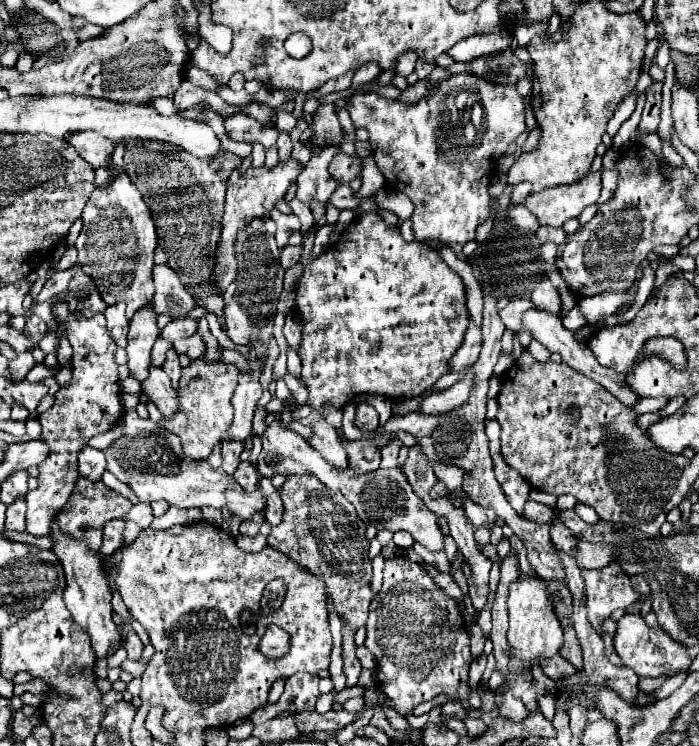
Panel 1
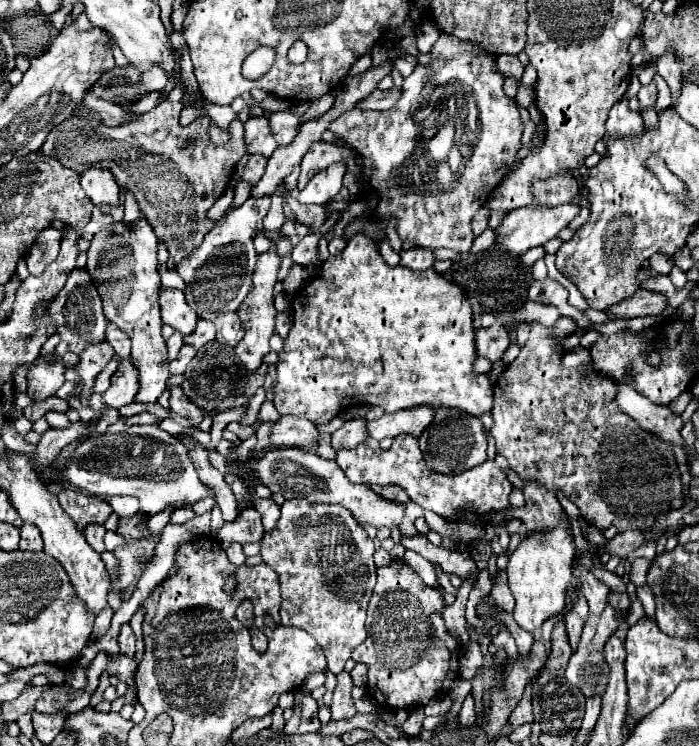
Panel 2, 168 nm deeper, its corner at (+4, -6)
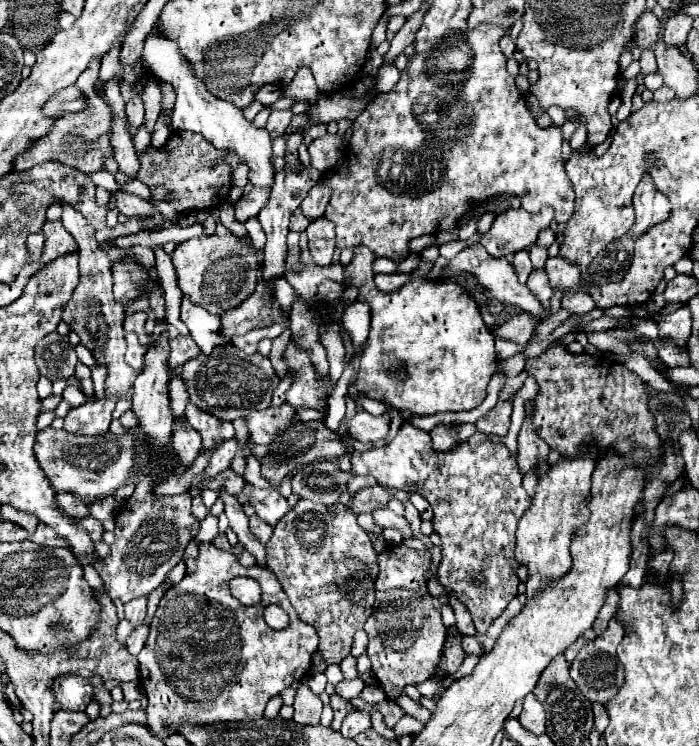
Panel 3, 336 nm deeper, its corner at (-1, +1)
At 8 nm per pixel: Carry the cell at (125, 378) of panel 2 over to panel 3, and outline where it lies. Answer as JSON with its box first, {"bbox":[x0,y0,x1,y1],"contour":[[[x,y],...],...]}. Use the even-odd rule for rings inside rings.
{"bbox":[65,398,115,436],"contour":[[[115,398],[89,400],[79,408],[73,408],[65,418],[65,430],[71,434],[89,434],[99,436],[109,430],[111,412],[115,408]]]}

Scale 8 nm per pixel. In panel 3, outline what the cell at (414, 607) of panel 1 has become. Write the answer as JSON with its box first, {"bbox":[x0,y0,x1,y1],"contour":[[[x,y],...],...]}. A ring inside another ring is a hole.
{"bbox":[365,544,447,700],"contour":[[[395,544],[395,546],[387,546],[379,556],[377,556],[377,564],[379,564],[379,576],[375,580],[375,616],[369,616],[367,624],[365,624],[365,632],[369,634],[369,646],[367,646],[367,656],[373,664],[373,674],[377,676],[377,680],[381,682],[383,690],[387,692],[389,700],[395,700],[403,688],[407,684],[419,684],[427,678],[433,676],[439,658],[441,658],[441,650],[443,650],[443,642],[447,636],[447,630],[443,628],[441,622],[441,614],[433,610],[431,606],[431,616],[403,616],[403,606],[409,598],[419,598],[421,594],[425,594],[423,598],[427,598],[427,586],[425,586],[425,574],[429,572],[429,552],[419,552],[419,550],[411,550],[403,544]]]}

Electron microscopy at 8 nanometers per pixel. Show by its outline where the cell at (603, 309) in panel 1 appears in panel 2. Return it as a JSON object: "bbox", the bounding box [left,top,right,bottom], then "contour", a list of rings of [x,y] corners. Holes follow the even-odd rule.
{"bbox":[604,289,666,319],"contour":[[[638,289],[630,299],[624,299],[622,303],[614,303],[614,307],[608,307],[604,313],[612,319],[628,319],[638,315],[660,315],[664,307],[666,307],[664,295]]]}

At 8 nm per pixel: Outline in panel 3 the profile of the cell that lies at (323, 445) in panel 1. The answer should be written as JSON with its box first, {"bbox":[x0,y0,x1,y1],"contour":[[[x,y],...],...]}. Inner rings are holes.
{"bbox":[245,402,295,444],"contour":[[[287,402],[281,406],[271,406],[263,412],[249,412],[249,416],[245,418],[249,428],[249,438],[255,444],[271,444],[291,426],[293,416],[295,410]]]}

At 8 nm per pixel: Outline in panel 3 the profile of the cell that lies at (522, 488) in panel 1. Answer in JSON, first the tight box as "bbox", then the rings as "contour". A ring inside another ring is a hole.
{"bbox":[351,422,529,634],"contour":[[[405,422],[399,430],[399,434],[383,448],[373,448],[367,452],[353,452],[351,464],[355,474],[369,474],[379,484],[389,488],[403,488],[405,492],[419,492],[433,508],[433,532],[441,538],[443,546],[443,560],[439,564],[437,580],[445,586],[447,592],[453,592],[453,596],[469,610],[473,626],[477,634],[485,634],[489,624],[505,610],[511,598],[517,596],[519,578],[515,568],[519,562],[513,556],[515,548],[515,530],[517,522],[527,510],[529,494],[523,488],[523,474],[517,466],[517,454],[511,454],[501,442],[491,442],[485,434],[475,432],[469,442],[457,444],[451,452],[433,452],[431,450],[431,436],[429,432],[423,432],[415,428],[413,424]],[[483,576],[485,588],[471,588],[471,578]]]}

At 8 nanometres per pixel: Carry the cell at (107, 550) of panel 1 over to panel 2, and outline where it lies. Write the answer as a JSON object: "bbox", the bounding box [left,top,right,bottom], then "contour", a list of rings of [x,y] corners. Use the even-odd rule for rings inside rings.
{"bbox":[84,525,106,553],"contour":[[[88,525],[86,529],[84,529],[84,537],[86,537],[86,541],[90,543],[90,547],[96,551],[96,553],[104,553],[106,551],[106,547],[104,547],[104,533],[106,533],[106,529],[104,529],[104,525]]]}

